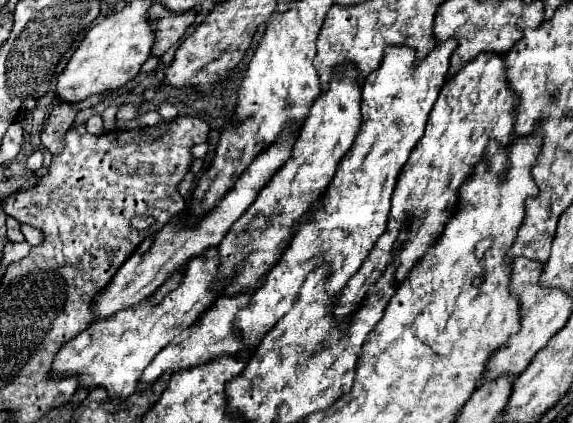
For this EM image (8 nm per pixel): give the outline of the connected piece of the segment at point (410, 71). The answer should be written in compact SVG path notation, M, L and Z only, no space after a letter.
M455 39L439 43L419 65L413 65L413 49L387 47L381 67L367 75L361 93L361 129L351 149L339 163L331 185L327 187L323 207L317 209L315 221L307 221L307 225L295 233L291 239L291 249L283 253L279 263L267 275L267 285L255 293L255 301L251 301L251 305L239 313L239 321L235 321L235 325L243 329L243 341L251 341L251 349L243 349L243 353L235 355L237 361L249 361L265 333L283 317L289 307L293 307L299 287L317 265L331 265L325 281L325 293L329 299L335 299L345 283L359 271L359 265L365 261L375 241L385 233L391 193L395 189L399 171L405 165L411 149L423 137L427 117L445 83L449 57L455 45Z

